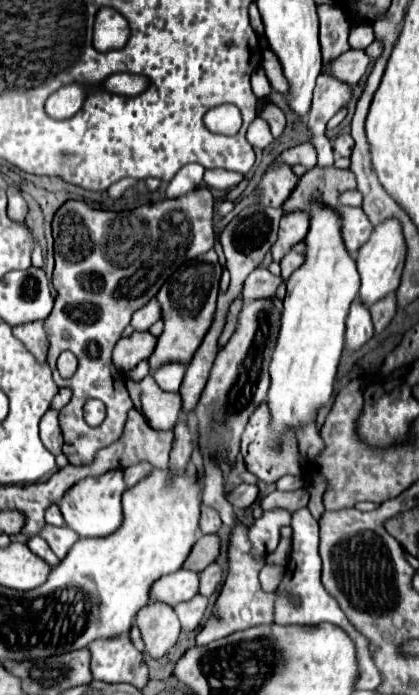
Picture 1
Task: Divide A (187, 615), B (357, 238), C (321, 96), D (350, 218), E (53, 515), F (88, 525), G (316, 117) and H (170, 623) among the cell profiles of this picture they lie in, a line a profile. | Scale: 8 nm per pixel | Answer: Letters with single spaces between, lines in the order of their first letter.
A
B D
C G
E
F
H

